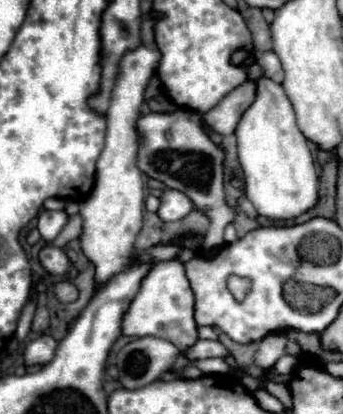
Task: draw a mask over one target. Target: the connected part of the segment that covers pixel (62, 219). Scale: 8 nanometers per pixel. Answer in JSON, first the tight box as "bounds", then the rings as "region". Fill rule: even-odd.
{"bounds":[38,211,68,243],"region":[[[40,211],[38,215],[38,231],[42,233],[42,239],[50,243],[68,223],[68,213],[64,211]]]}

